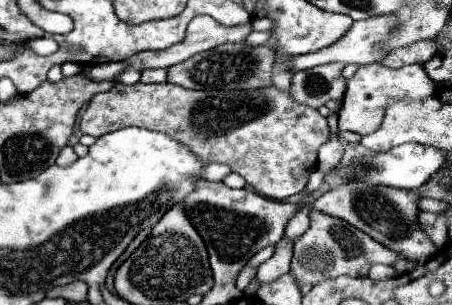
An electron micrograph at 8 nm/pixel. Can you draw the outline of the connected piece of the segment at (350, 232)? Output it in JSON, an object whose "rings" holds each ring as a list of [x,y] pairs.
{"rings":[[[317,209],[309,211],[309,229],[295,241],[293,247],[293,261],[291,271],[299,285],[315,285],[323,279],[333,279],[339,275],[351,275],[351,277],[367,277],[369,267],[375,263],[391,265],[397,259],[401,259],[391,249],[383,247],[363,231],[357,231],[357,227],[345,223],[343,219],[325,215]]]}

